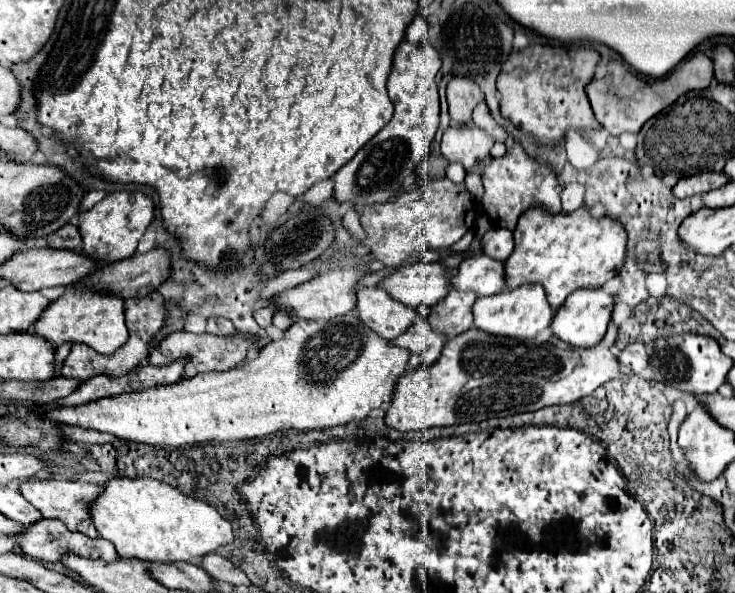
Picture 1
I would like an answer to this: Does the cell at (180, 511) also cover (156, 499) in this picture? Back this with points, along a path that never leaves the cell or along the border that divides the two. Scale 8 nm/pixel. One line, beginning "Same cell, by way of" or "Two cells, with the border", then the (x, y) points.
Same cell, by way of (168, 507)

